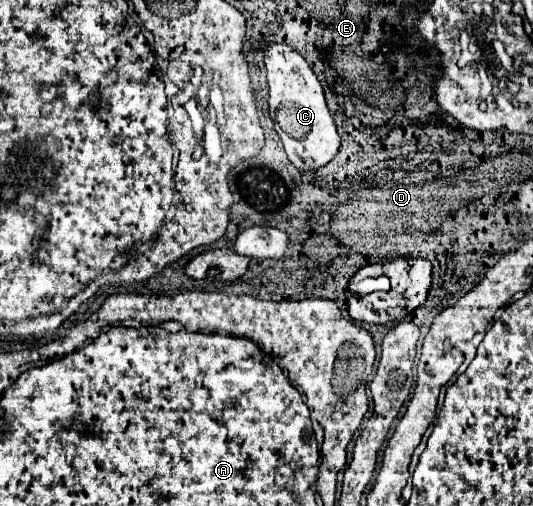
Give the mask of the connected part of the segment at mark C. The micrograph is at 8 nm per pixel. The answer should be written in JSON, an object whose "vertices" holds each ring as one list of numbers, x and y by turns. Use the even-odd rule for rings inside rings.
{"vertices":[[271,44,265,50,265,66,269,84,269,116,275,122,275,130,285,144,291,164,301,172,311,172,329,164,339,152,341,142,317,76,303,56,285,44]]}

